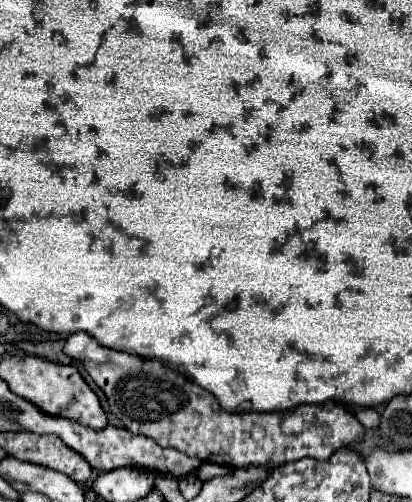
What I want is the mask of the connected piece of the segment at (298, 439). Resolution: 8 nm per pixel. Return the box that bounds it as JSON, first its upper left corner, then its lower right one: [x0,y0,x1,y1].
[63,331,365,469]

